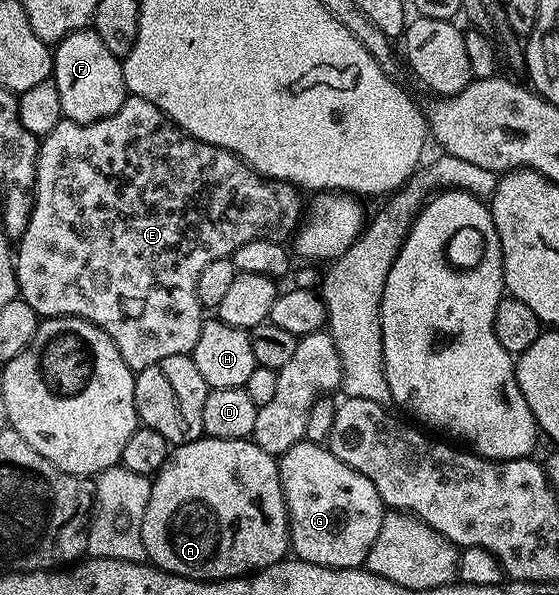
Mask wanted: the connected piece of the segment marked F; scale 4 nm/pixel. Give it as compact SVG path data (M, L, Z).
M94 30L72 32L65 40L55 45L54 83L58 90L58 98L62 102L63 119L73 120L79 124L94 124L114 115L124 105L129 95L128 88L124 84L124 65L121 57L110 54L110 50L106 50L106 42L102 42L102 38L98 38Z

